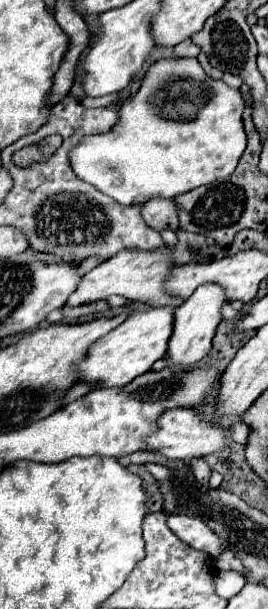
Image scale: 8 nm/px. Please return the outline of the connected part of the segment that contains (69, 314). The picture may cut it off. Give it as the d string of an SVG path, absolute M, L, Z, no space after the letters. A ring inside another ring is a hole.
M95 301L95 303L85 303L85 305L79 305L79 307L61 307L61 313L63 313L63 319L65 321L75 321L79 317L85 317L85 315L91 315L91 313L101 313L101 311L107 311L109 305L107 301Z

